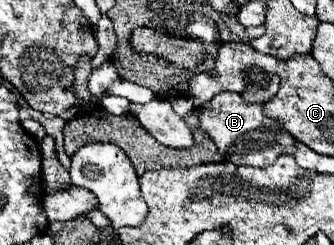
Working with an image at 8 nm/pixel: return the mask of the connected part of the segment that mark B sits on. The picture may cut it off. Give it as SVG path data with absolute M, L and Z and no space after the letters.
M220 92L208 104L198 110L200 128L214 140L218 152L224 160L232 164L246 164L256 168L268 168L276 162L280 154L294 154L296 140L294 136L274 118L268 118L262 112L264 104L250 104L240 94L234 92Z

